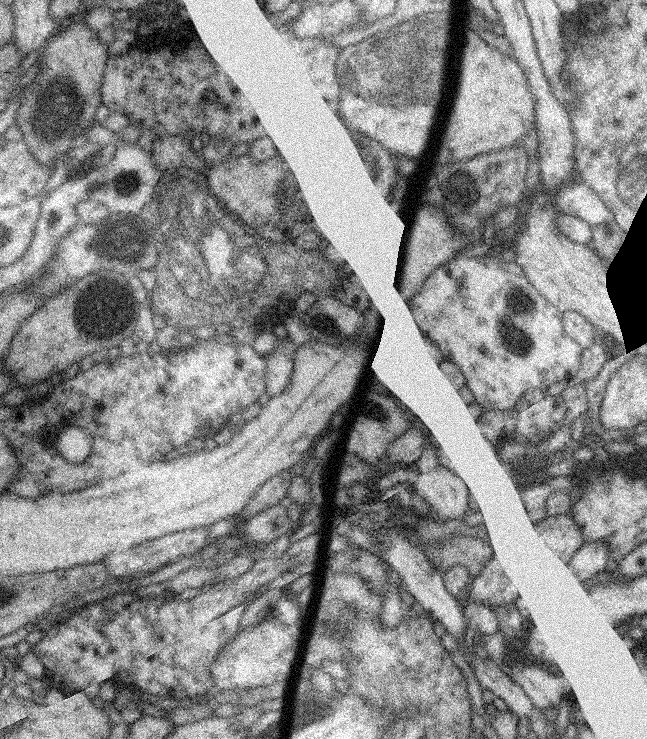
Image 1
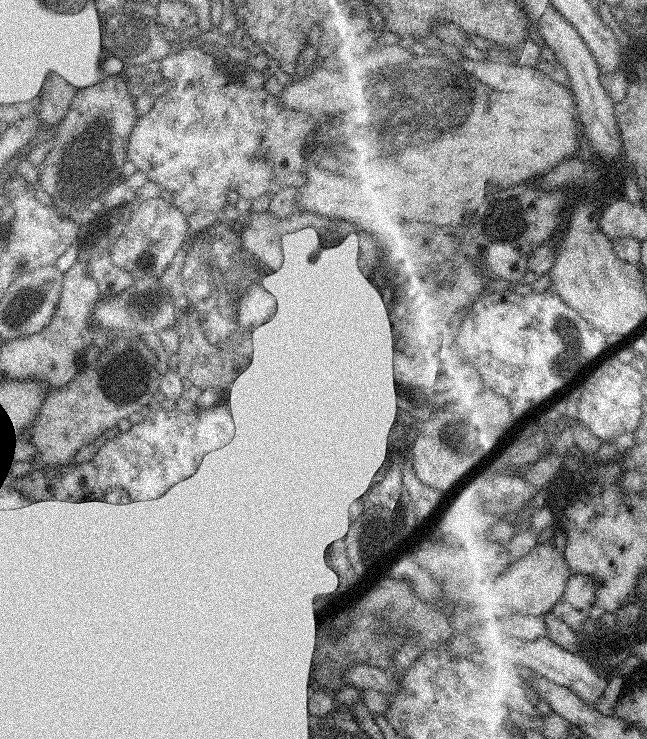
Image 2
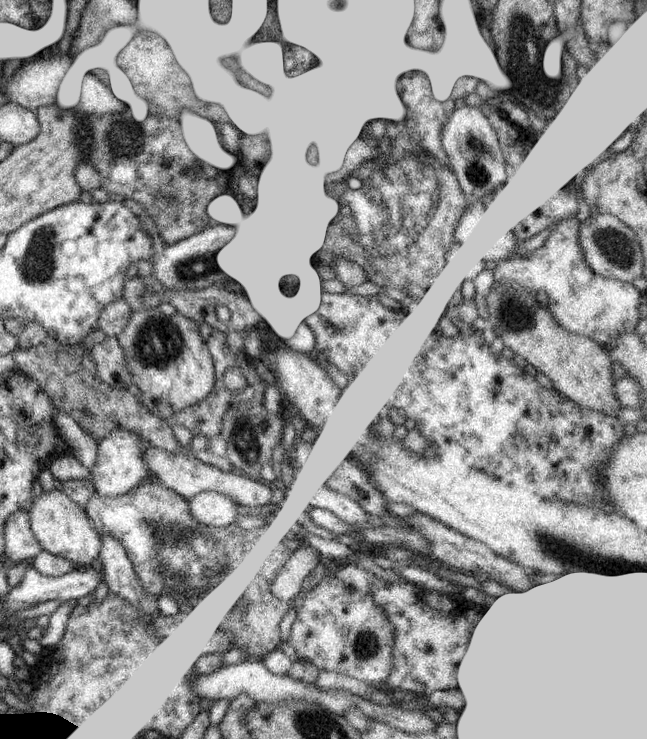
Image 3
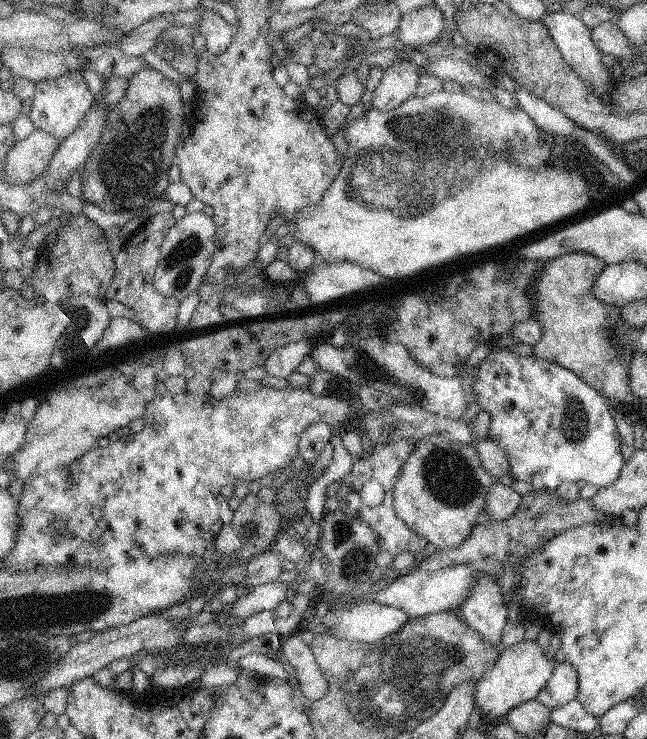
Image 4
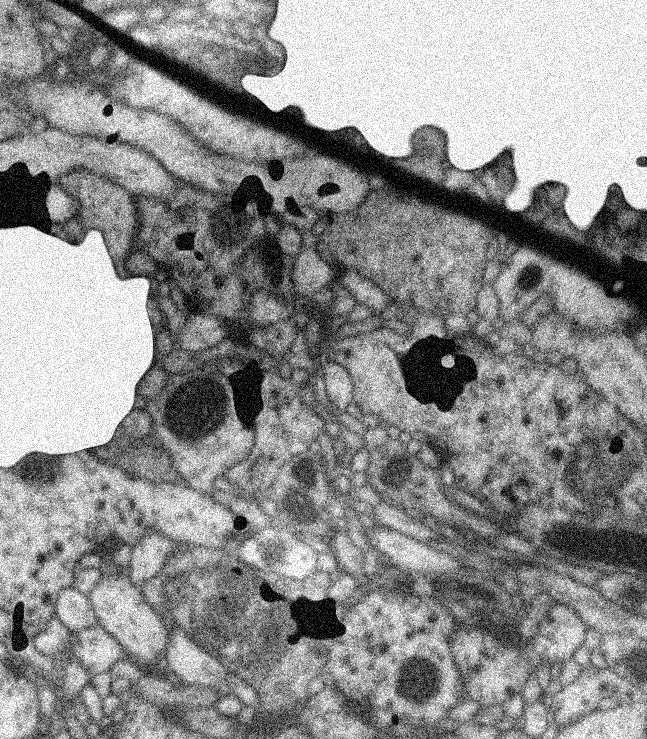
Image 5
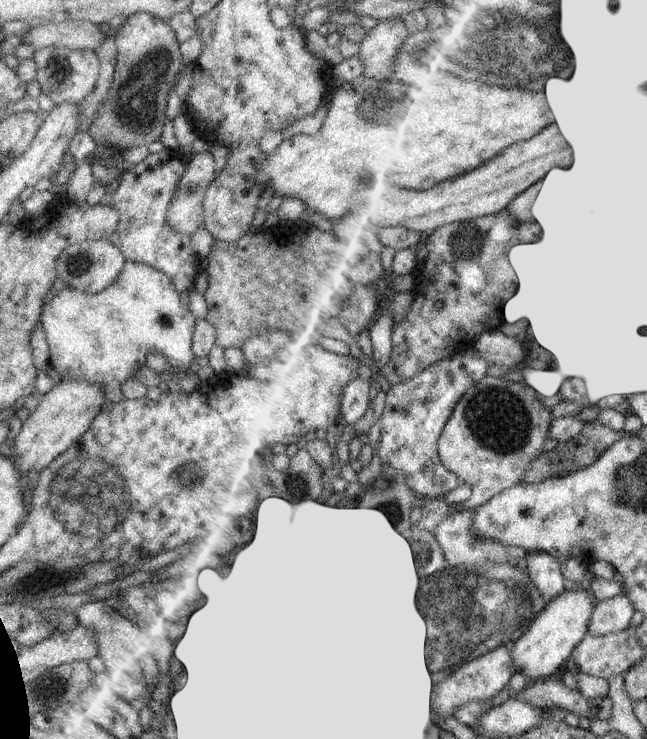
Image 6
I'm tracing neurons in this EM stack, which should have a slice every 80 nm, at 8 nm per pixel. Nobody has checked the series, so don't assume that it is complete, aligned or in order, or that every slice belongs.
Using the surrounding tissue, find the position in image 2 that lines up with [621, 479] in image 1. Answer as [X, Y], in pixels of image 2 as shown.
[610, 502]

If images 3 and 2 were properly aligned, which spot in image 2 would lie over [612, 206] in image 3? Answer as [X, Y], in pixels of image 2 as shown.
[37, 258]

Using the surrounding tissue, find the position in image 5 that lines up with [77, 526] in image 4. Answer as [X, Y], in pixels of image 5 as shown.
[584, 459]

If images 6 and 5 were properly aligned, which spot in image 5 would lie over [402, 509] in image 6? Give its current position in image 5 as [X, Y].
[287, 501]

